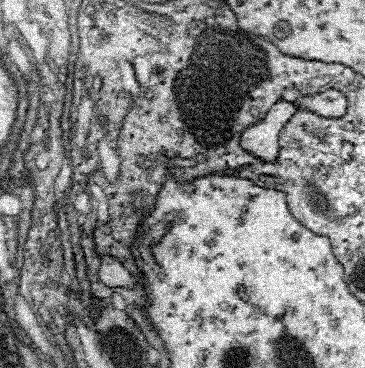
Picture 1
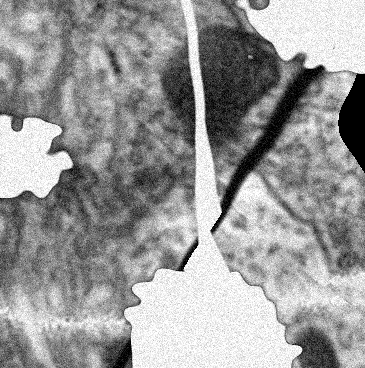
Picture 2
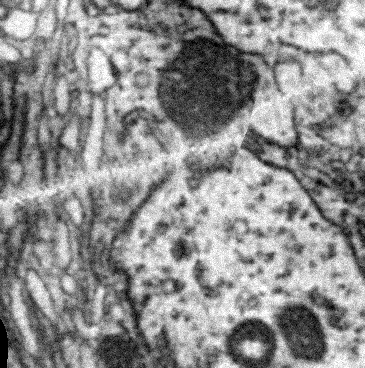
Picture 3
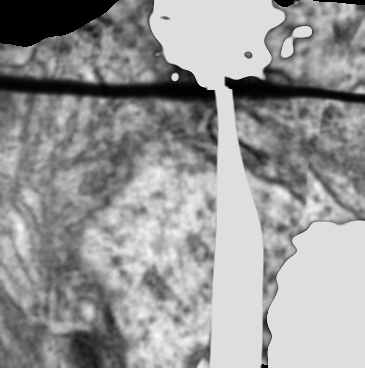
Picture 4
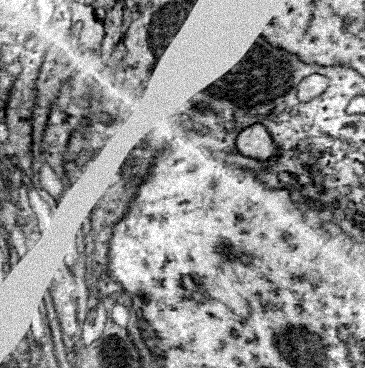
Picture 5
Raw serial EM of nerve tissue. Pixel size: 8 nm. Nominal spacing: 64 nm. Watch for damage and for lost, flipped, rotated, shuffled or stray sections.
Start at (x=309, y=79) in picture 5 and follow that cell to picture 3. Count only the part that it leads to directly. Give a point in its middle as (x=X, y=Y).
(x=290, y=76)

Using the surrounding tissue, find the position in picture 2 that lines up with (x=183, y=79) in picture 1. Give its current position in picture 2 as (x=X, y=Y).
(x=175, y=80)

